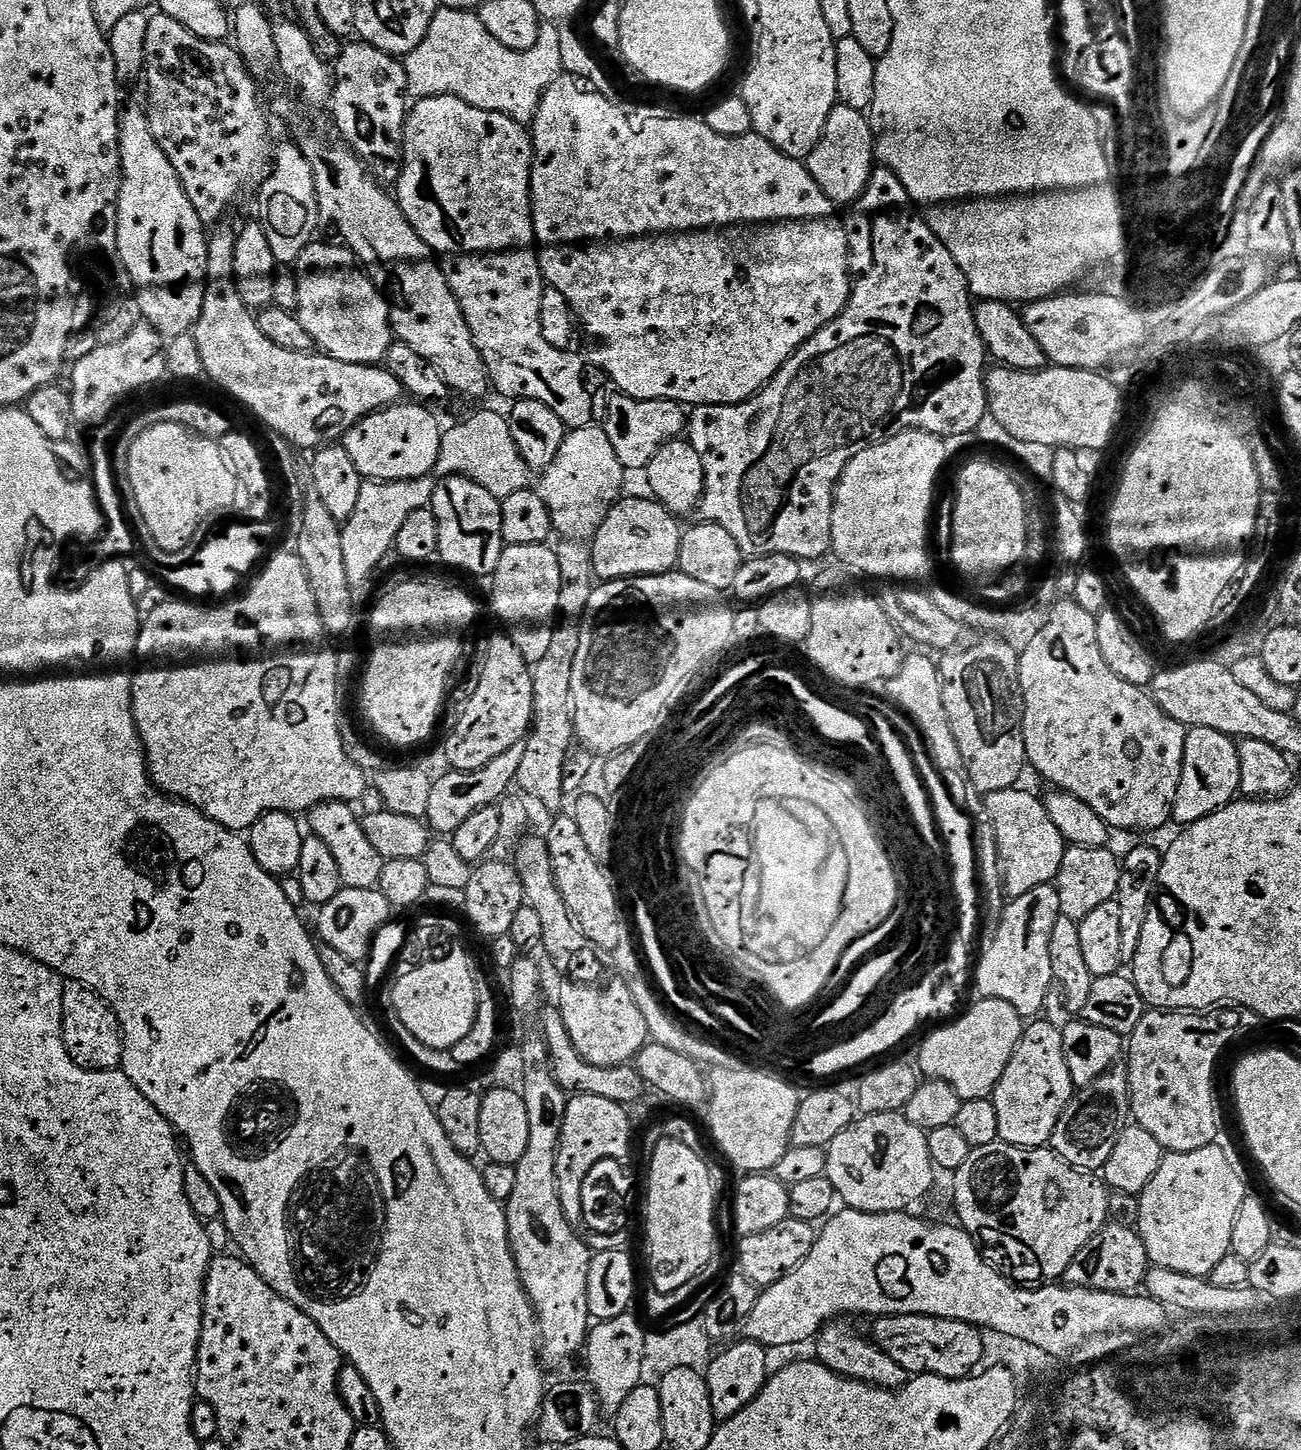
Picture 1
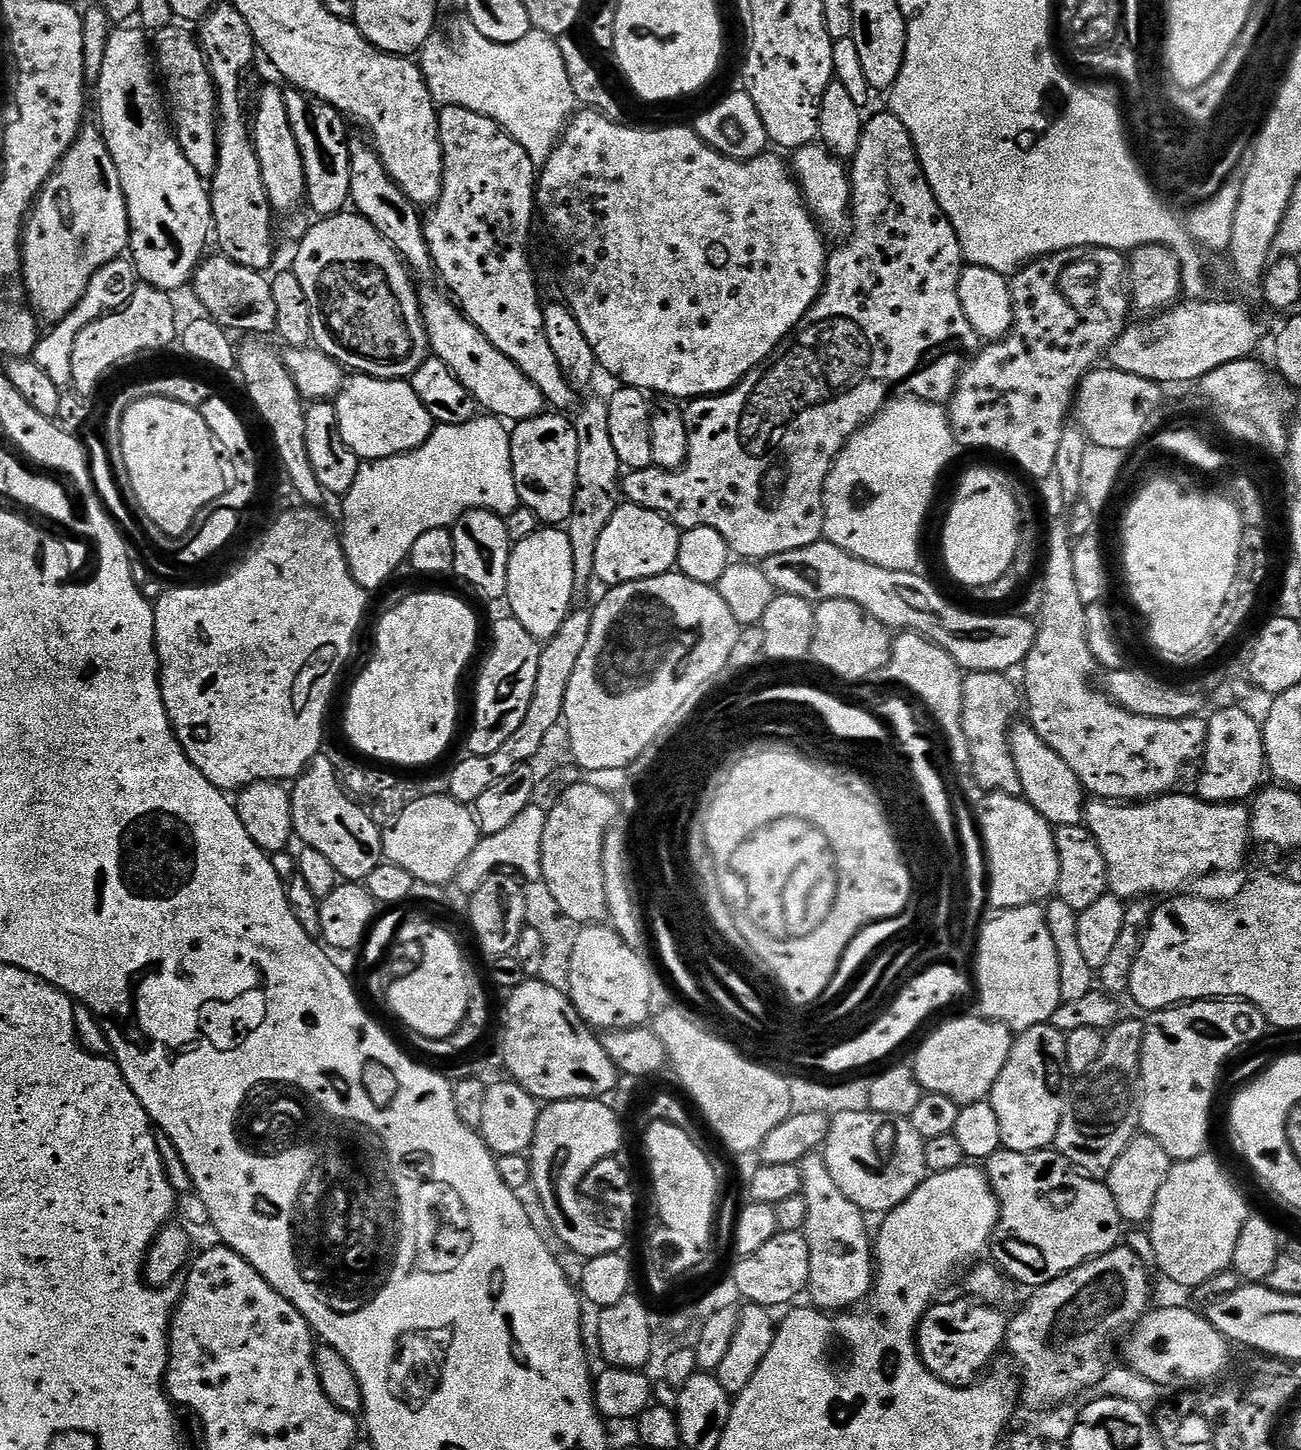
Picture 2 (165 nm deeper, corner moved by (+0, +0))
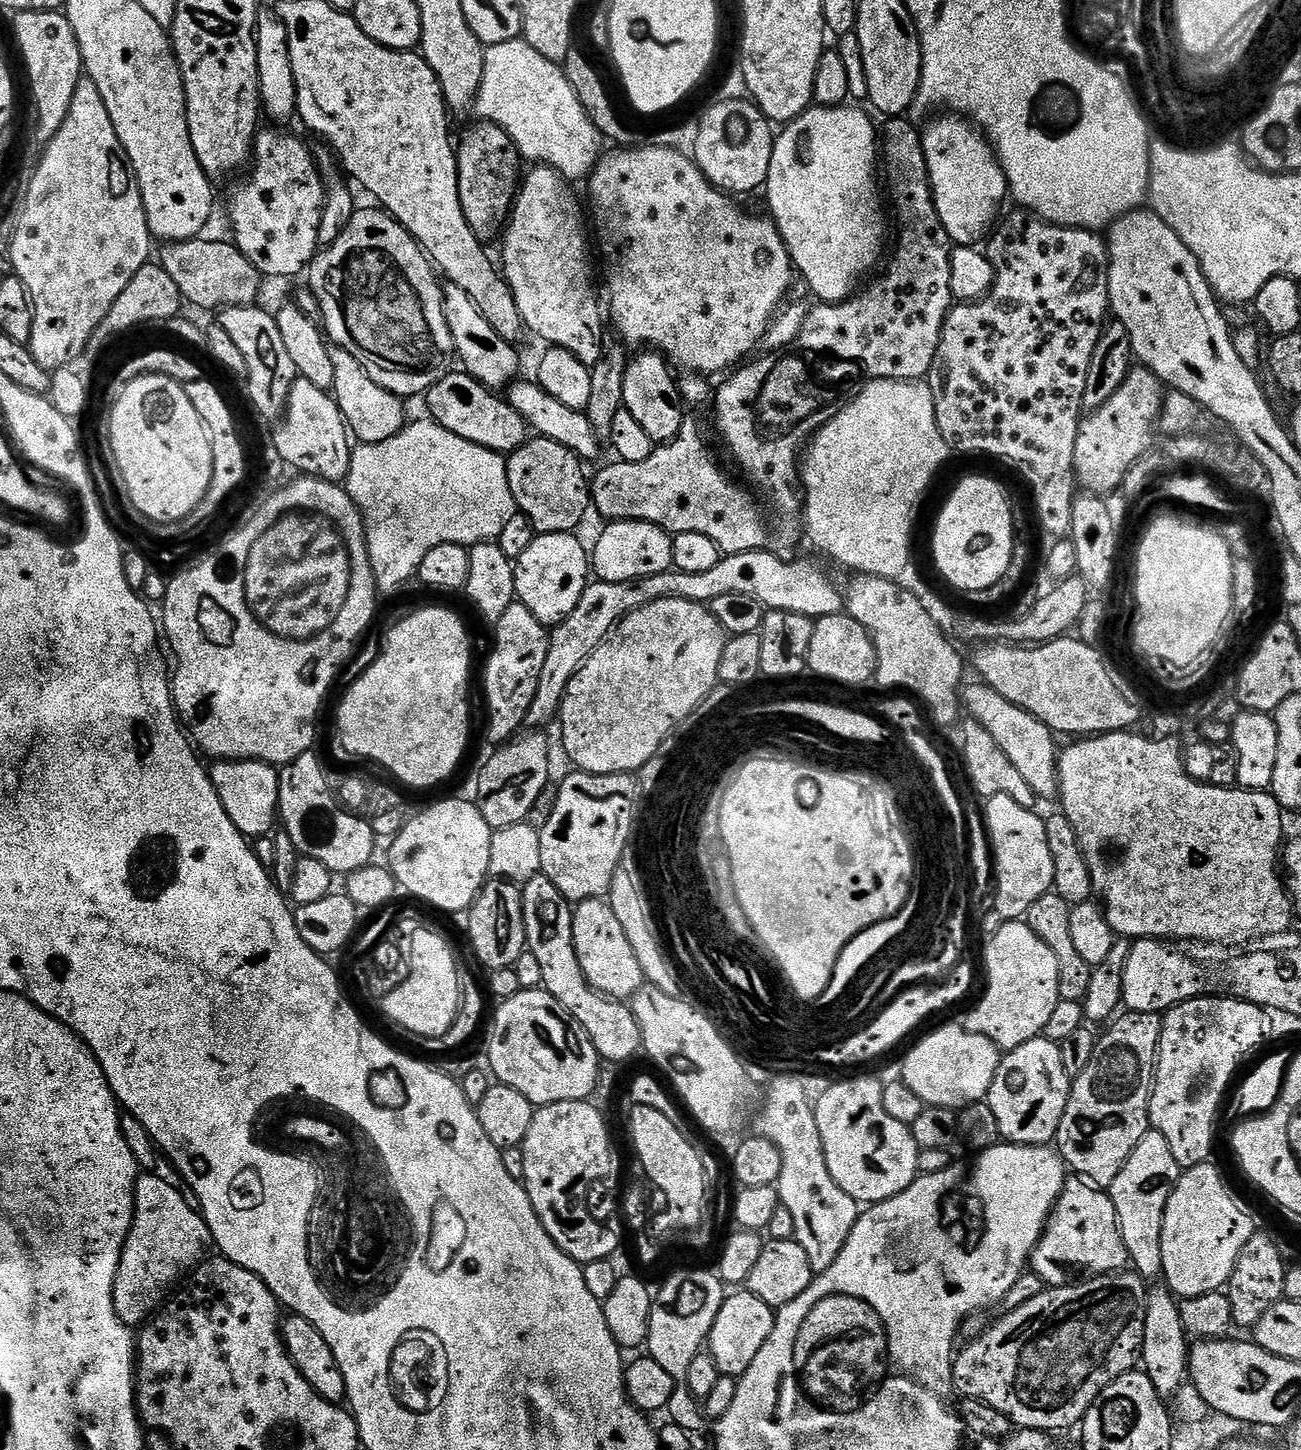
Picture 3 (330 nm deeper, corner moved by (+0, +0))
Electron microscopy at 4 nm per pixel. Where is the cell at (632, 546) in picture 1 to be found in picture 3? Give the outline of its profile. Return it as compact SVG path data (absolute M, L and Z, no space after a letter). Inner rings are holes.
M614 520L603 525L596 545L590 548L590 568L596 580L606 582L630 582L634 578L650 578L654 574L662 574L673 567L672 536L663 532L658 526L641 520Z

